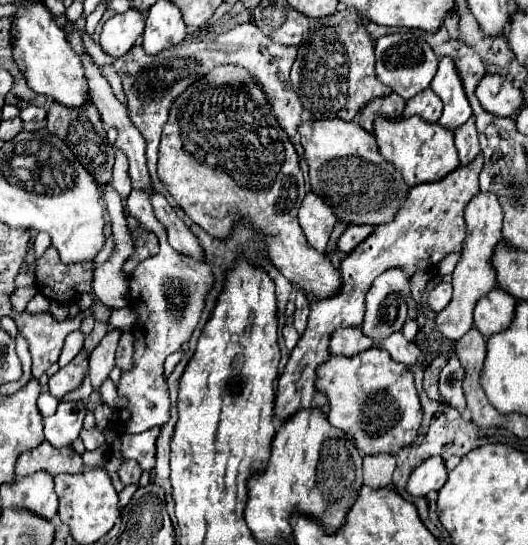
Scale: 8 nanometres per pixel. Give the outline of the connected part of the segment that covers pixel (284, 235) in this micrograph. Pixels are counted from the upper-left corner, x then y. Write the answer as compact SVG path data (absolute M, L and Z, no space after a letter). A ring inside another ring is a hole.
M219 66L211 74L207 74L201 84L195 82L175 100L169 122L163 128L157 170L161 182L175 198L175 202L195 224L199 224L213 238L227 240L233 232L235 222L247 218L255 226L255 230L261 230L265 236L269 236L265 244L271 264L277 266L287 280L297 284L301 292L311 298L329 298L331 294L335 294L335 290L339 290L339 270L325 254L315 252L307 244L305 234L297 222L297 210L307 194L305 180L299 170L297 152L283 128L277 124L263 90L253 82L247 70L237 66Z

